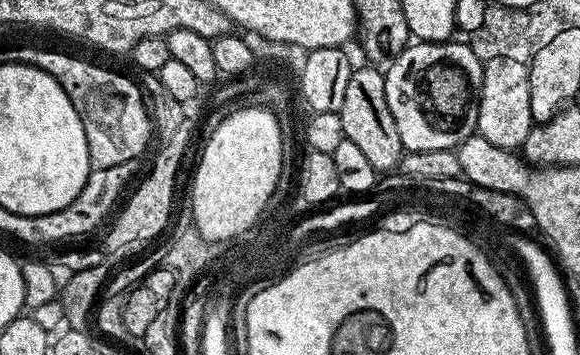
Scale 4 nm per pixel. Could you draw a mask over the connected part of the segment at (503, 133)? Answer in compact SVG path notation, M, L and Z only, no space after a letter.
M495 54L486 57L477 110L478 135L493 142L493 146L519 150L522 149L525 138L529 138L532 127L527 66L522 65L516 55Z

